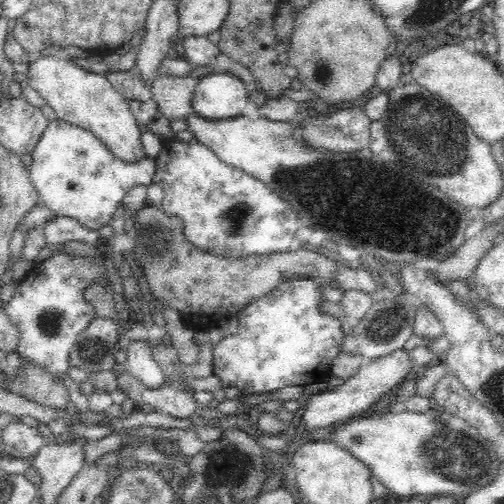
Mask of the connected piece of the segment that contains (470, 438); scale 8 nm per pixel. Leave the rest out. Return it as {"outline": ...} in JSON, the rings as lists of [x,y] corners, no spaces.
{"outline":[[[402,410],[368,418],[354,417],[336,425],[330,440],[369,467],[372,474],[398,496],[442,495],[456,497],[461,502],[465,496],[490,484],[502,462],[480,432],[464,419],[446,412],[446,422],[438,422],[434,416],[434,410],[424,413]]]}

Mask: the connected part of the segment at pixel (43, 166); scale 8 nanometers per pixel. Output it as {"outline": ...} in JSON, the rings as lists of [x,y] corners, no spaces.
{"outline":[[[58,118],[48,123],[46,130],[42,133],[36,148],[33,150],[32,156],[33,161],[30,166],[29,178],[38,194],[38,203],[46,206],[54,216],[76,219],[82,226],[86,226],[90,230],[96,230],[104,224],[108,224],[118,208],[121,208],[121,201],[127,192],[139,185],[148,187],[155,176],[153,158],[144,157],[136,160],[136,162],[126,162],[114,156],[110,149],[92,132]]]}

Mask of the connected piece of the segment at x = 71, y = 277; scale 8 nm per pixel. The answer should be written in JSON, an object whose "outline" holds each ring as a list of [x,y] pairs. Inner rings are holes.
{"outline":[[[68,254],[52,255],[45,261],[34,264],[23,279],[16,283],[11,299],[5,303],[5,312],[18,329],[19,344],[16,351],[21,358],[27,358],[58,377],[67,372],[71,348],[76,344],[82,331],[96,317],[94,306],[84,298],[84,288],[88,288],[96,278],[104,276],[106,258],[107,255],[100,254],[82,258],[71,257]]]}

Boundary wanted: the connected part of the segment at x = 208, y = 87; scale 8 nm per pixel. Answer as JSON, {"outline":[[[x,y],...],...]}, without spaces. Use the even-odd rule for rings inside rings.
{"outline":[[[230,72],[202,75],[193,90],[193,112],[220,120],[243,114],[249,93],[242,79]]]}

